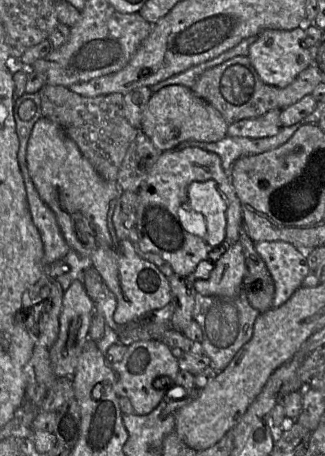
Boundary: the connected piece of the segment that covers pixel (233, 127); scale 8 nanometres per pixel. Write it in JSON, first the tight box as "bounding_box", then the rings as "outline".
{"bounding_box":[227,109,282,139],"outline":[[[272,109],[259,117],[234,122],[229,124],[227,135],[253,139],[272,137],[282,128],[280,114],[280,109]]]}

